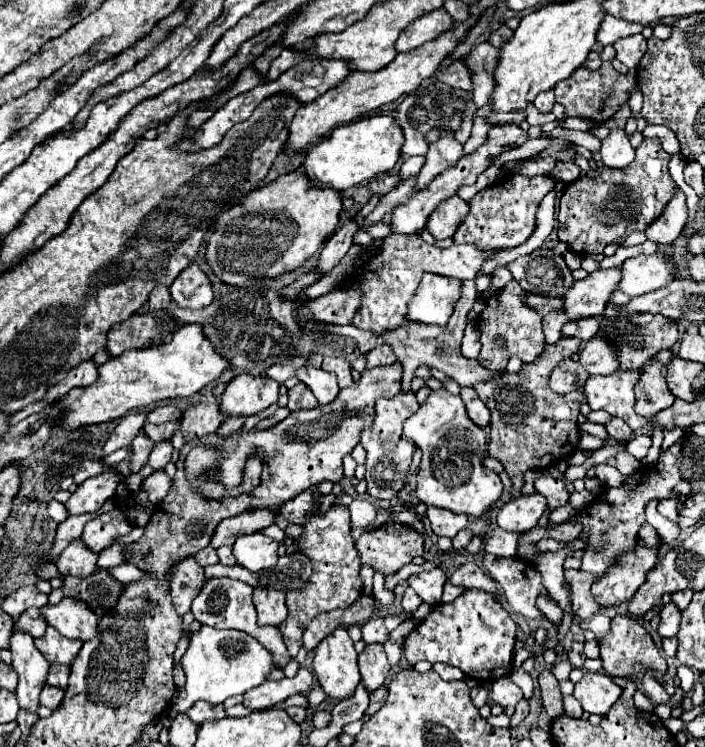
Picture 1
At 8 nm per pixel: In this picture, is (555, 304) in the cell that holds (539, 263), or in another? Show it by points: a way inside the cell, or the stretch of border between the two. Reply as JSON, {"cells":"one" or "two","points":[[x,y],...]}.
{"cells":"two","points":[[527,293],[532,293],[533,295],[538,296],[542,295],[543,297],[564,298]]}

